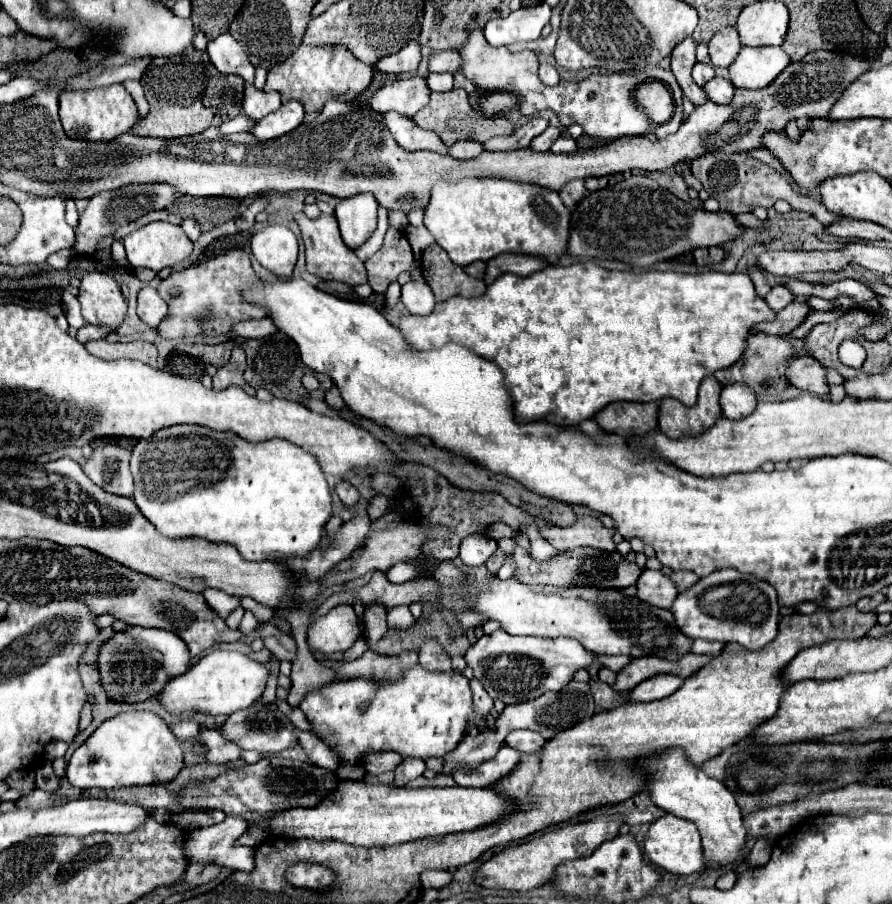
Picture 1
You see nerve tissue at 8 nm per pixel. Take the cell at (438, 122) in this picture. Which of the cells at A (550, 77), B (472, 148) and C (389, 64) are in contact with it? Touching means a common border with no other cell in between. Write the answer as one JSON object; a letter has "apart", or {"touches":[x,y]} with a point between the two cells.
{"A":"apart","B":{"touches":[466,140]},"C":"apart"}

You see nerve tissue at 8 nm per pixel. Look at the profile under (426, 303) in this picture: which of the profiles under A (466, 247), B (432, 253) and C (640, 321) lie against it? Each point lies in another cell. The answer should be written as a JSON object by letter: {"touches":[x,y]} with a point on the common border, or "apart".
{"A":"apart","B":{"touches":[431,290]},"C":{"touches":[422,315]}}

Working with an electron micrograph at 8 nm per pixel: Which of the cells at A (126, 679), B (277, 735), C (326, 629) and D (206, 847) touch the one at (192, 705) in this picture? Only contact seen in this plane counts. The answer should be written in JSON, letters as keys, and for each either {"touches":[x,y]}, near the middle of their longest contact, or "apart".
{"A":{"touches":[169,679]},"B":{"touches":[245,707]},"C":"apart","D":"apart"}

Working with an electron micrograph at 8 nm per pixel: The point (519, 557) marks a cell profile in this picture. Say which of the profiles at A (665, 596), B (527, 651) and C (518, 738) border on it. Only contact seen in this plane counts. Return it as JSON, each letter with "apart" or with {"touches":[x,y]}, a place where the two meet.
{"A":{"touches":[638,577]},"B":"apart","C":"apart"}

